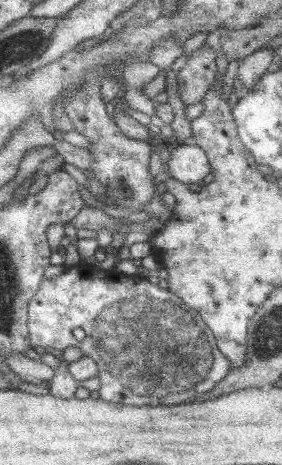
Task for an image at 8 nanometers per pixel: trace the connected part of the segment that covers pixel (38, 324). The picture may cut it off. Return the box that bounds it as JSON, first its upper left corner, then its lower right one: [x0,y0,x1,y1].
[31,262,232,407]

